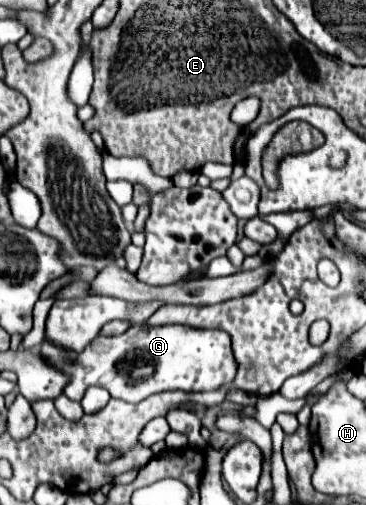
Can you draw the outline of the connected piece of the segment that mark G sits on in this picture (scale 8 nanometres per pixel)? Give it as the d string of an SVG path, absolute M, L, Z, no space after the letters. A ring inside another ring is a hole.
M133 324L119 336L97 336L79 354L43 342L41 354L53 366L71 376L71 384L65 388L65 396L75 402L79 402L91 386L103 386L109 390L111 398L119 398L131 404L137 404L159 392L213 392L231 384L237 374L231 336L225 330L203 330L183 324Z

